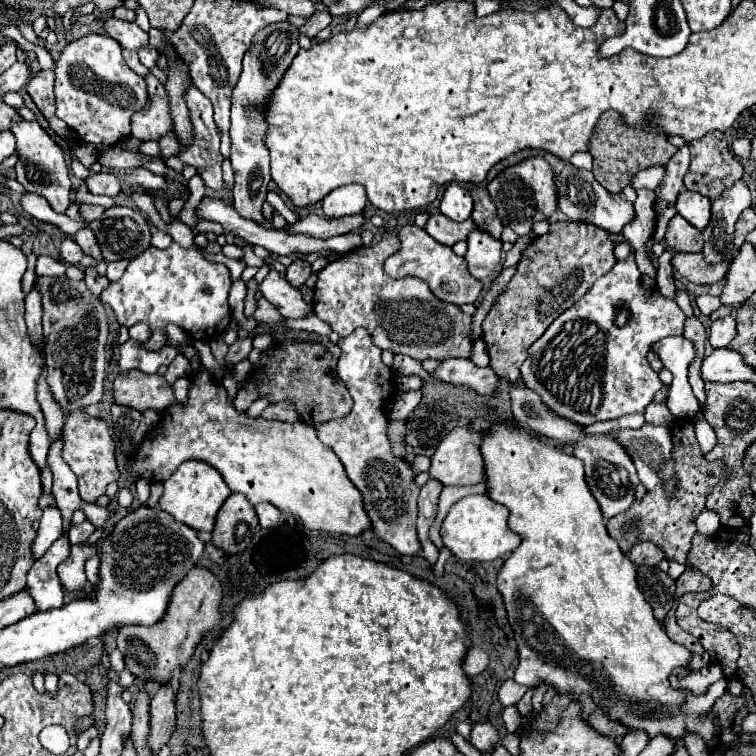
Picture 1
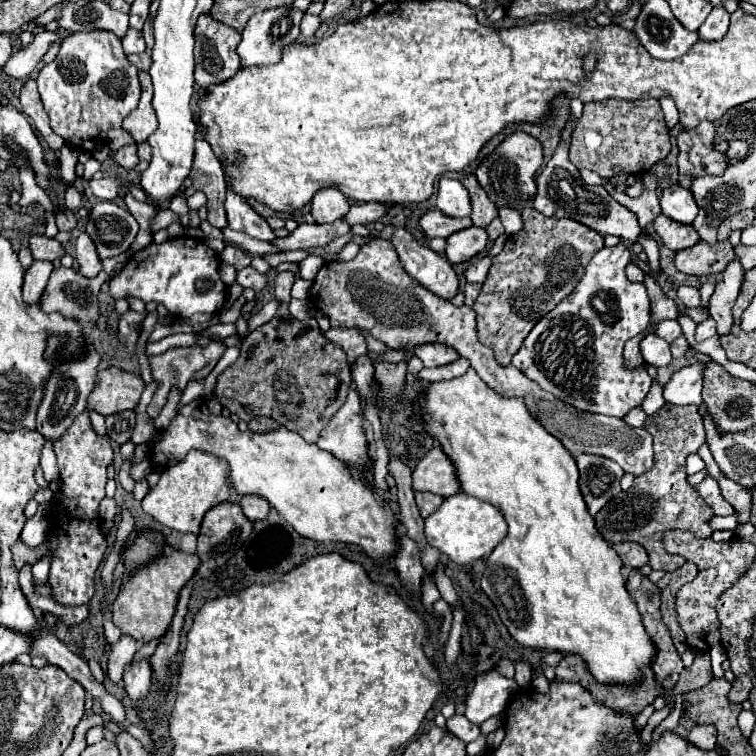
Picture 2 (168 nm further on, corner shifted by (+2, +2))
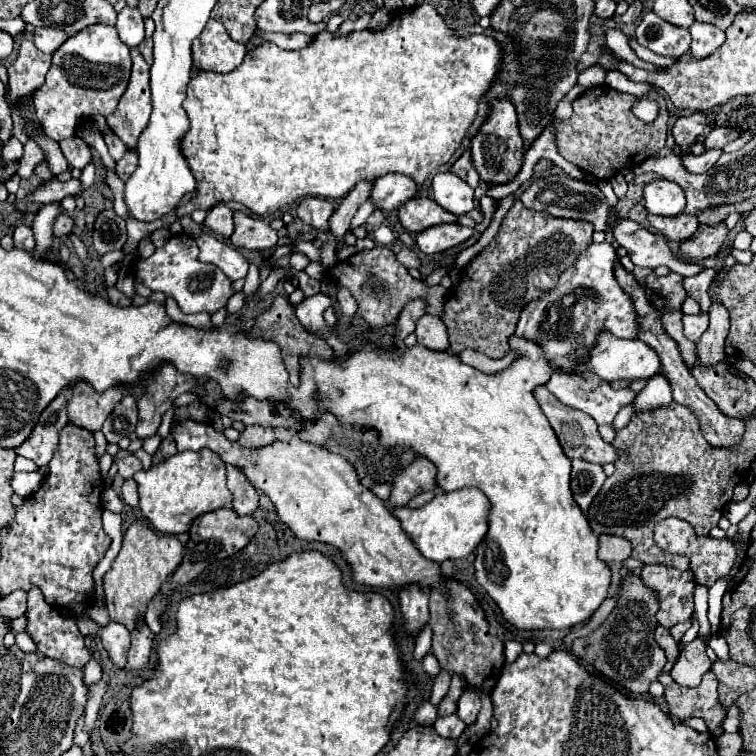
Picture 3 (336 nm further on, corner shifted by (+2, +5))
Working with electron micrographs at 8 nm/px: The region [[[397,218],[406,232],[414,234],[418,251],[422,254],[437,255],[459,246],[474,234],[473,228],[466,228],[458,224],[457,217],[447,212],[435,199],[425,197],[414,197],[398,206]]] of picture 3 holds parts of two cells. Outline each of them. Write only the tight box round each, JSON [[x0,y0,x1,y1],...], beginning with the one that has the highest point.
[[396,197,457,235],[414,221,473,255]]

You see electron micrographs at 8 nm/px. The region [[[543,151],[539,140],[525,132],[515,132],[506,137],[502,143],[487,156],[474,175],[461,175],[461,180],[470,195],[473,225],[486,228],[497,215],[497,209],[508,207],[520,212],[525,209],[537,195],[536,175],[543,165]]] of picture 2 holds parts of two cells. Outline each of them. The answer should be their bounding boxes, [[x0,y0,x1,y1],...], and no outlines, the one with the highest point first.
[[474,132,543,212],[461,175,498,228]]

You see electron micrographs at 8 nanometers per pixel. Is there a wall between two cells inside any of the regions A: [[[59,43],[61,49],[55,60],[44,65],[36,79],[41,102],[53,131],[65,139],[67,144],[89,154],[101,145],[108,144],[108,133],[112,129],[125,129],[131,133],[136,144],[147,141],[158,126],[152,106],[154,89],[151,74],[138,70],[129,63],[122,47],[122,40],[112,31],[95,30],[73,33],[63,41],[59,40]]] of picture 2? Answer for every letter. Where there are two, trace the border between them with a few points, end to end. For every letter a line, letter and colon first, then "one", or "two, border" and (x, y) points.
A: two, border (139, 70), (137, 75), (140, 97), (136, 106), (121, 122), (121, 127)

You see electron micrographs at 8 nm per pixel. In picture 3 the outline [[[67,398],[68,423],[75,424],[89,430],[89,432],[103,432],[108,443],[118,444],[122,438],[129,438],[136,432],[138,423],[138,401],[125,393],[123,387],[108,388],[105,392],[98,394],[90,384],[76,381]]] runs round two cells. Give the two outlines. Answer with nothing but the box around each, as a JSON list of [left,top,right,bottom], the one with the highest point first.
[[66,381,125,433],[101,393,138,444]]

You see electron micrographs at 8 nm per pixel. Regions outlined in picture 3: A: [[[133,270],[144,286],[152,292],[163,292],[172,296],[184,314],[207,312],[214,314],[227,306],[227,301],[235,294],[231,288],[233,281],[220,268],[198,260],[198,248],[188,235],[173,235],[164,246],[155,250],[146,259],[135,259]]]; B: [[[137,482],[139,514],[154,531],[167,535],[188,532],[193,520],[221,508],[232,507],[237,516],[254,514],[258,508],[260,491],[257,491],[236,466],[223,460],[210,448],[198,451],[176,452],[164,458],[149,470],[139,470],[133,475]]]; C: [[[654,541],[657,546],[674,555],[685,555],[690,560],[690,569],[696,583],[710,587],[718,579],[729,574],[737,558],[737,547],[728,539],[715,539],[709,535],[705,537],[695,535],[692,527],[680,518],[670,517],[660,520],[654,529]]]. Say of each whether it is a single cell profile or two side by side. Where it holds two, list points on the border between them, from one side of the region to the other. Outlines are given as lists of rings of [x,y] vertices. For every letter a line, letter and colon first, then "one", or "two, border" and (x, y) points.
A: one
B: two, border (225, 463), (225, 484), (231, 494), (232, 506)
C: one

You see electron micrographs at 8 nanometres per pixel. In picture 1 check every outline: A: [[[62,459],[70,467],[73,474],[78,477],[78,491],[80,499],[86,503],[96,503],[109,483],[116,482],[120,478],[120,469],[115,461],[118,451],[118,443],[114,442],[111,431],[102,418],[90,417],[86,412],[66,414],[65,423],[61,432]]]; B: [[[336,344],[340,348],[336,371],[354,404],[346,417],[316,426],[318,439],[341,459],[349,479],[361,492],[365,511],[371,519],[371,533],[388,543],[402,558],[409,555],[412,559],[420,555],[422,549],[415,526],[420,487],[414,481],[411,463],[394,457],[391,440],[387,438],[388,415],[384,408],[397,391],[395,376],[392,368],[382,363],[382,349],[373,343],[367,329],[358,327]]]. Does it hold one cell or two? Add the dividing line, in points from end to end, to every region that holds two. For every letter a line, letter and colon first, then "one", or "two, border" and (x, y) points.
A: one
B: one

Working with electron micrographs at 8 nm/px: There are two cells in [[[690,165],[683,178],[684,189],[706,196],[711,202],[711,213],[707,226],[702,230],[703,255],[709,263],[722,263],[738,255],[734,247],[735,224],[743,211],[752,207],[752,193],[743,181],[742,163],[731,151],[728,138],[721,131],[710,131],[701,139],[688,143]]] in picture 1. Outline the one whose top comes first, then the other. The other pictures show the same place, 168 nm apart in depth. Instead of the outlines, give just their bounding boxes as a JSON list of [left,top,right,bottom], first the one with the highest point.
[[683,131,743,200],[702,179,752,263]]

